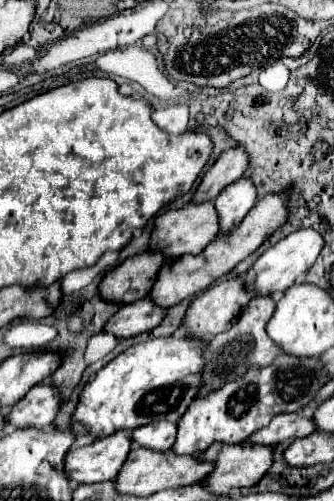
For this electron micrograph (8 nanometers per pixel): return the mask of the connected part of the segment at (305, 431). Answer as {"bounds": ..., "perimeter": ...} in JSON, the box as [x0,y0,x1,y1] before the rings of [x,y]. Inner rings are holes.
{"bounds":[246,414,314,446],"perimeter":[[[280,414],[280,416],[274,416],[274,420],[268,426],[256,430],[246,442],[276,446],[284,440],[304,438],[312,432],[314,432],[314,424],[310,418],[300,418],[298,414]]]}

